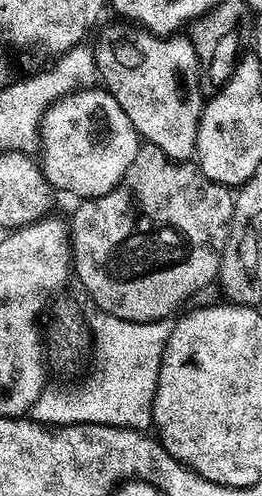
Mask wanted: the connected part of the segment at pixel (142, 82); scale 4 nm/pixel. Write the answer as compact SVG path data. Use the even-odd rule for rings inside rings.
M131 23L123 24L127 25L109 26L93 45L102 88L115 96L144 142L165 151L172 161L194 158L205 92L190 36L160 35Z

